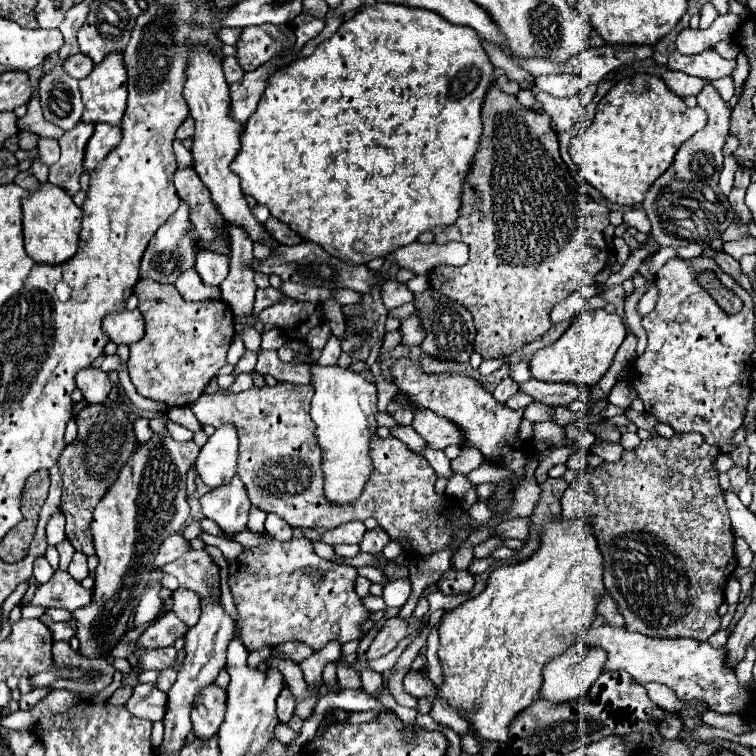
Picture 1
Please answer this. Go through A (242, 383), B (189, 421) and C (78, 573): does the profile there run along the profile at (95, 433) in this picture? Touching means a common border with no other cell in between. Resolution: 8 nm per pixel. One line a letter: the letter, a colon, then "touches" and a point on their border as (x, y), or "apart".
A: apart
B: apart
C: touches (81, 552)

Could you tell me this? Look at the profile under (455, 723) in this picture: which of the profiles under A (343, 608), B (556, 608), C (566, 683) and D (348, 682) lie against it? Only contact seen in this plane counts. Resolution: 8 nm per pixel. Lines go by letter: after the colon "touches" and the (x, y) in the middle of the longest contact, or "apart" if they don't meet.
A: apart
B: touches (455, 710)
C: apart
D: apart

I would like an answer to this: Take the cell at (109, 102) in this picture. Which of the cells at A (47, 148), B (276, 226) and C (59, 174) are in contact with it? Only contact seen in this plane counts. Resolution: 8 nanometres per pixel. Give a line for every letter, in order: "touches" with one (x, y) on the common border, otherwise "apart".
A: apart
B: apart
C: touches (88, 121)

